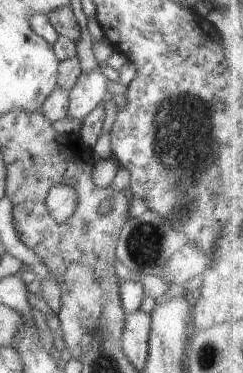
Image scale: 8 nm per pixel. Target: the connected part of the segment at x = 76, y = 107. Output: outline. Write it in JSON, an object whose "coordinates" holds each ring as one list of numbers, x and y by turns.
{"coordinates":[[99,68,83,73,77,84,70,90,68,114,71,117,84,120,97,105,115,99,115,95,109,92,109,79]]}

